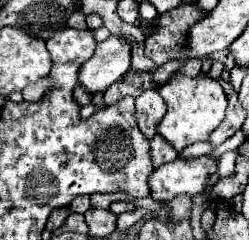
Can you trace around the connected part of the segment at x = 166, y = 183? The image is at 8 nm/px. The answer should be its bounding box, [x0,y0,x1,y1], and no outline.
[151,159,217,201]

